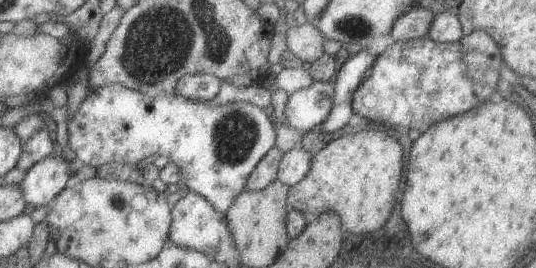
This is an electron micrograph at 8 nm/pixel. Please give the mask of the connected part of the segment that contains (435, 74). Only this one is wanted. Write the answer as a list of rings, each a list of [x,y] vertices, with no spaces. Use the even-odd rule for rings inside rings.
[[[475,30],[453,43],[436,42],[429,37],[394,41],[379,56],[373,77],[355,93],[354,108],[366,122],[381,121],[423,133],[437,121],[489,102],[497,91],[503,62],[501,47],[483,30]]]

